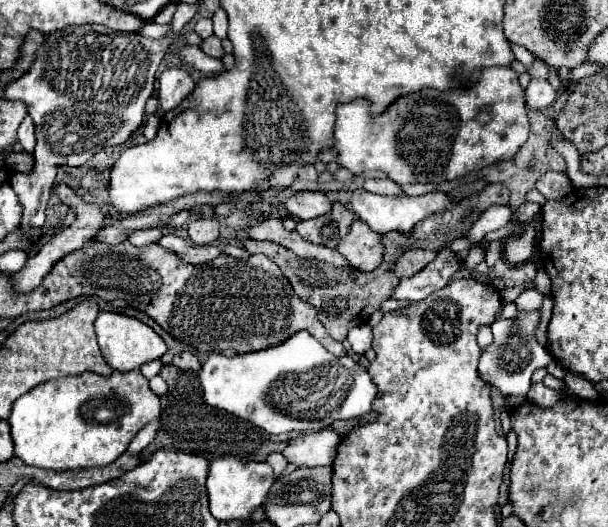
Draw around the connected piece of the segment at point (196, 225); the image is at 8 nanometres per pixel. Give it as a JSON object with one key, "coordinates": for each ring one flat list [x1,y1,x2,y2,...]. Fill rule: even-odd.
{"coordinates":[[215,218,193,220,187,228,193,244,213,244,219,238,219,222]]}

